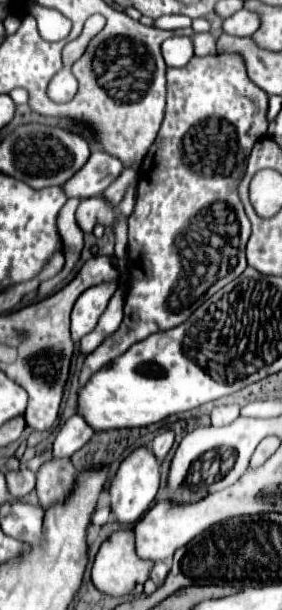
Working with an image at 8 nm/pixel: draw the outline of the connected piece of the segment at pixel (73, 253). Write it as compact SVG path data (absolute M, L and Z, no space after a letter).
M70 198L56 218L56 226L58 226L58 234L62 238L64 258L66 258L64 268L56 274L56 284L62 284L64 278L70 274L70 270L74 268L76 260L80 258L80 252L82 252L82 246L84 246L84 234L74 220L74 212L76 212L78 202L80 202L78 198Z

